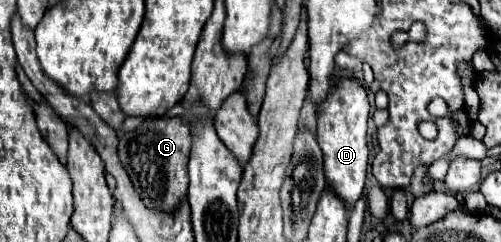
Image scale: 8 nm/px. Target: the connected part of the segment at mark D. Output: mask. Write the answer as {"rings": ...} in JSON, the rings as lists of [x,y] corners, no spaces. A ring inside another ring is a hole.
{"rings":[[[355,78],[341,80],[329,94],[325,104],[321,104],[321,114],[317,118],[317,142],[325,156],[325,178],[329,190],[345,204],[347,212],[353,212],[353,204],[361,198],[367,172],[367,118],[369,100],[367,90]]]}

